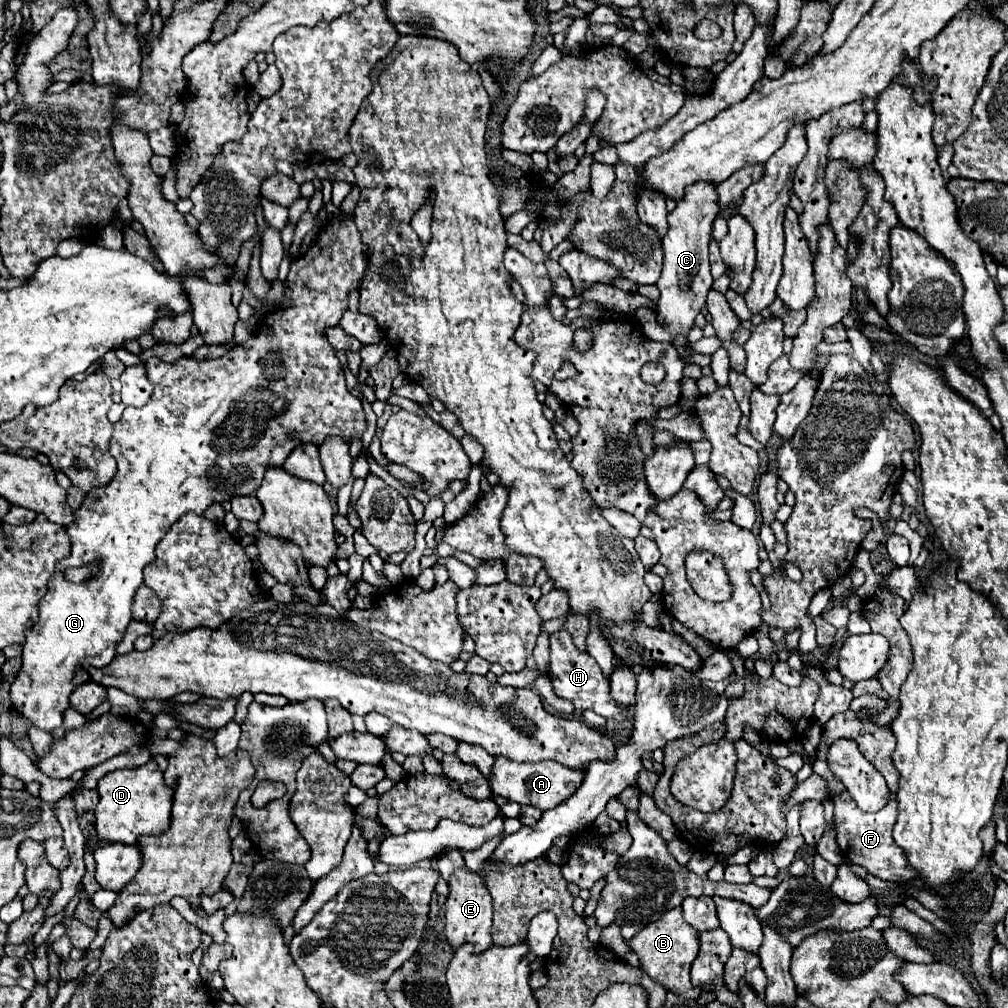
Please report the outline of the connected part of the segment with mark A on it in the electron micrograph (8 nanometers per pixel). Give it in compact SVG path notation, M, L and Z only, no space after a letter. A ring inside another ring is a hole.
M495 758L491 790L493 790L493 794L499 794L517 804L531 804L539 810L549 810L549 808L555 808L557 804L561 804L563 800L567 800L577 790L583 776L585 776L583 770L565 768L563 764L557 764L553 760L543 760L537 764L525 764L525 762L519 764L519 762L511 762L505 758Z

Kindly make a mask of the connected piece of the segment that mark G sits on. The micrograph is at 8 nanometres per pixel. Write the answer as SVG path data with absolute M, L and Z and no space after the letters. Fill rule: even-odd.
M339 212L339 216L329 218L329 222L325 222L325 226L317 232L317 240L313 246L309 246L309 250L299 256L297 260L291 262L291 270L285 282L285 296L291 298L293 306L289 308L275 308L273 312L267 312L261 322L259 322L259 330L257 334L253 334L247 342L231 348L223 358L217 360L207 360L207 362L195 362L189 356L179 358L173 364L167 364L159 358L149 358L145 362L147 368L147 376L153 384L153 394L151 400L143 406L143 408L125 408L125 414L121 416L121 420L115 424L113 428L113 436L109 442L109 452L111 456L117 460L117 474L115 478L105 486L105 488L97 488L93 492L89 492L89 496L85 496L83 504L77 508L77 516L75 522L67 528L67 534L71 538L71 556L59 562L57 574L51 576L49 580L49 590L43 596L43 600L39 602L39 622L35 626L35 632L27 632L25 634L25 644L23 644L23 664L21 670L17 674L17 678L11 684L9 696L11 696L11 724L9 724L9 738L11 740L19 740L25 738L29 734L29 728L39 728L43 732L53 732L55 728L63 726L63 712L69 708L69 696L71 692L85 684L89 680L89 666L99 666L105 668L105 664L109 664L115 658L115 642L121 640L129 620L131 620L131 602L133 596L137 592L137 588L143 584L143 568L155 560L155 546L157 542L165 536L165 532L185 514L185 512L195 512L195 514L203 514L211 504L223 504L227 500L233 500L233 496L249 496L255 494L255 488L261 486L263 482L263 474L271 468L279 468L283 466L285 458L293 452L293 448L301 446L301 444L315 444L321 446L325 442L327 436L341 436L343 440L351 442L351 438L361 438L363 432L367 430L367 418L365 418L365 410L363 410L363 402L353 396L345 384L345 376L339 364L339 358L335 356L333 346L329 344L329 340L325 340L325 330L331 326L339 326L339 320L343 316L343 312L347 310L347 296L351 290L357 290L361 286L363 280L363 272L369 264L367 260L367 244L361 242L361 232L355 226L355 220L351 214ZM91 560L99 560L101 562L101 572L97 578L91 578L85 584L71 584L63 578L63 570L69 566L83 566Z

